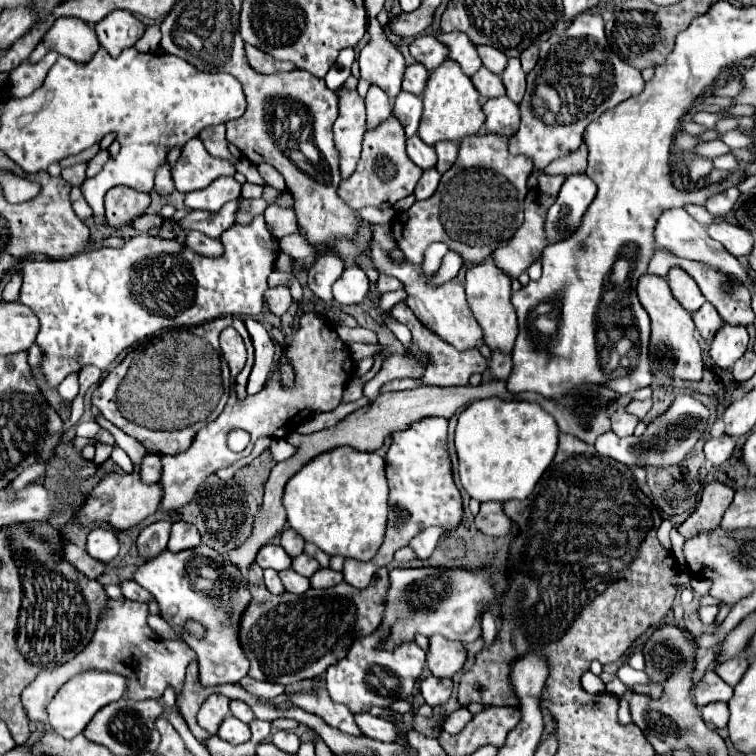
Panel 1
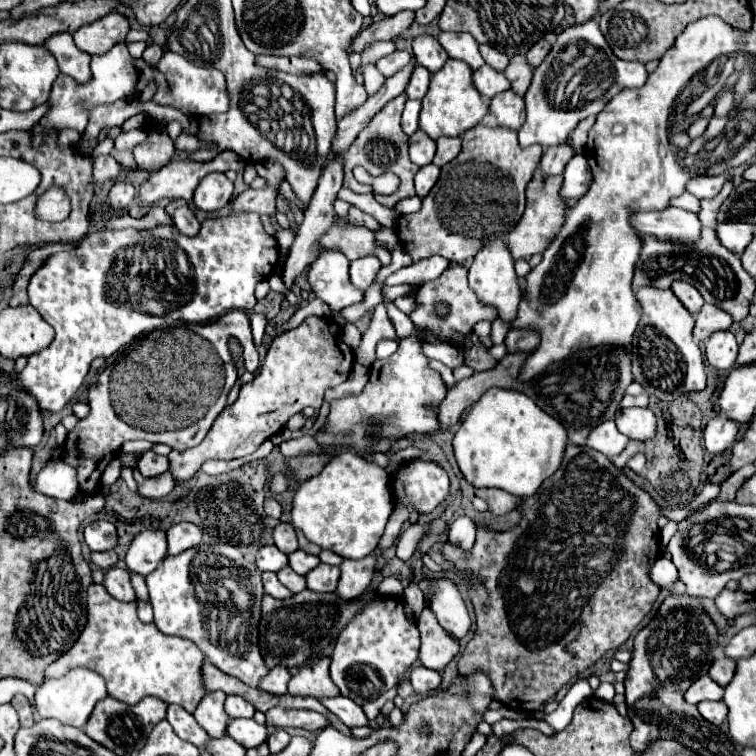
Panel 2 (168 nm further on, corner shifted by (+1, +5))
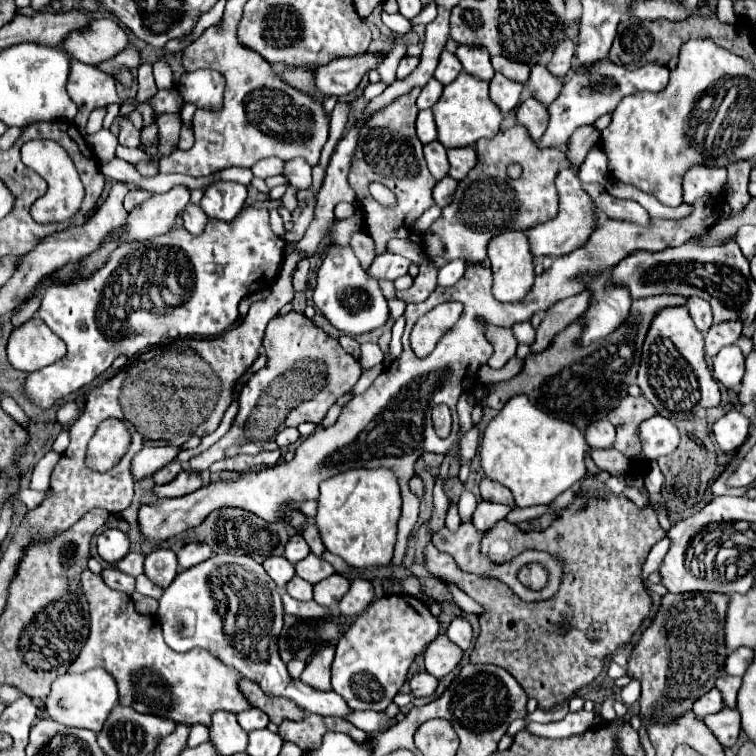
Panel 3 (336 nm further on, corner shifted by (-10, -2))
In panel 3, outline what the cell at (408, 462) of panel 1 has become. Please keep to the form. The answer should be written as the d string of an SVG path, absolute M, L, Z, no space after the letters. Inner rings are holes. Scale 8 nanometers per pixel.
M351 580L349 592L339 600L339 612L343 616L359 616L373 602L373 584L369 580Z

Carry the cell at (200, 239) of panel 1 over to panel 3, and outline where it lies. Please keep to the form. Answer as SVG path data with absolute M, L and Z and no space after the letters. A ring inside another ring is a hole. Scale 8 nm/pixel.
M189 204L185 210L183 210L183 226L191 232L191 234L201 234L203 230L205 230L205 226L207 226L207 214L199 208L199 206L195 206L195 204Z

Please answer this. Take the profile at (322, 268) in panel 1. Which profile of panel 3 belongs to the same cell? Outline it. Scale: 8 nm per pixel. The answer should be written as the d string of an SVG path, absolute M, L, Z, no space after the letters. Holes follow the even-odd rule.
M329 246L323 264L317 272L317 286L313 292L313 300L315 300L315 308L343 334L349 336L357 336L357 334L365 334L371 332L379 326L385 324L385 320L389 318L389 310L387 310L387 300L381 294L381 288L375 280L371 280L365 270L361 268L357 256L353 254L353 250L349 246ZM349 290L361 290L367 294L367 302L363 306L351 308L345 300L347 300L347 292Z

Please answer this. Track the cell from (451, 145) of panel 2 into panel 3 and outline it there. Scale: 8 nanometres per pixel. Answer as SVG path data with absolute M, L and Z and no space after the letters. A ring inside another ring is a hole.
M469 146L467 148L451 148L451 150L447 150L447 156L449 156L449 164L451 164L449 176L451 178L457 178L457 180L465 178L467 172L477 162L477 154L475 154L475 148L473 146L471 148Z

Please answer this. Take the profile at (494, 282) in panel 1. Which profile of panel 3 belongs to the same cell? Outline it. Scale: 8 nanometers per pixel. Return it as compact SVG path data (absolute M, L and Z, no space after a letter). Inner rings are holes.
M503 232L489 242L489 260L493 272L493 296L499 302L521 302L535 282L533 256L529 252L529 242L525 232Z

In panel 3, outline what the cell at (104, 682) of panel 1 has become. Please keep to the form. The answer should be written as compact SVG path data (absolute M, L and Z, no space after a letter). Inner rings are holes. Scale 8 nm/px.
M93 668L83 674L61 674L53 684L51 684L51 694L45 700L47 714L65 726L75 726L75 728L87 728L93 732L99 732L103 728L103 722L107 720L111 708L117 704L117 686L111 674L103 668Z

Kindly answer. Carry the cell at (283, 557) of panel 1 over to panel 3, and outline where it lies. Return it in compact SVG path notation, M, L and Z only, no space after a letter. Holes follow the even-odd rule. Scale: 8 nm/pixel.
M271 556L263 562L265 572L273 578L273 582L283 588L293 576L295 576L295 566L285 558L285 556Z

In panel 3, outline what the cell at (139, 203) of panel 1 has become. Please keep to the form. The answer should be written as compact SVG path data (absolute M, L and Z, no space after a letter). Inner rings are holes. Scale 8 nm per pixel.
M131 188L125 196L125 210L131 212L135 206L139 206L143 200L147 200L151 194L147 190L139 190L139 188Z

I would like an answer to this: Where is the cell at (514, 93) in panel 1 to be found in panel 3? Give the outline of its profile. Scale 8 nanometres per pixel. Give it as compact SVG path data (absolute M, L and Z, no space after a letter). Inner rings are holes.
M535 64L531 68L531 74L529 74L529 80L525 86L533 98L537 98L539 102L543 102L547 106L549 102L553 102L557 98L559 90L561 90L561 80L555 78L545 66Z

